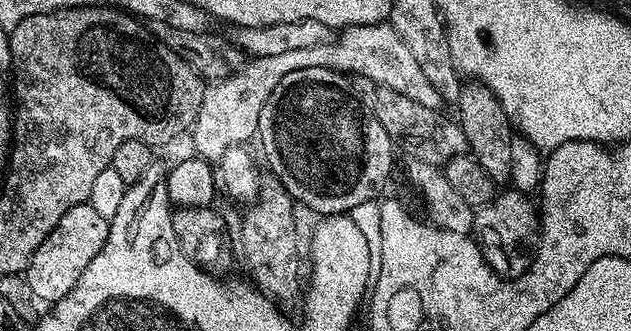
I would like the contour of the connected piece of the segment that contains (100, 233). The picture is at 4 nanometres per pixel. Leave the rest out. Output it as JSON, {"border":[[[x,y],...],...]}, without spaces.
{"border":[[[89,204],[68,208],[68,212],[64,212],[60,219],[60,224],[56,224],[56,228],[48,232],[48,240],[44,240],[40,248],[36,248],[24,272],[28,284],[32,284],[34,291],[47,304],[59,302],[64,296],[68,296],[68,292],[72,292],[72,288],[76,288],[76,280],[84,276],[84,268],[88,268],[96,252],[104,248],[109,231],[110,224],[107,218],[100,216],[100,212],[96,212],[96,208]]]}

